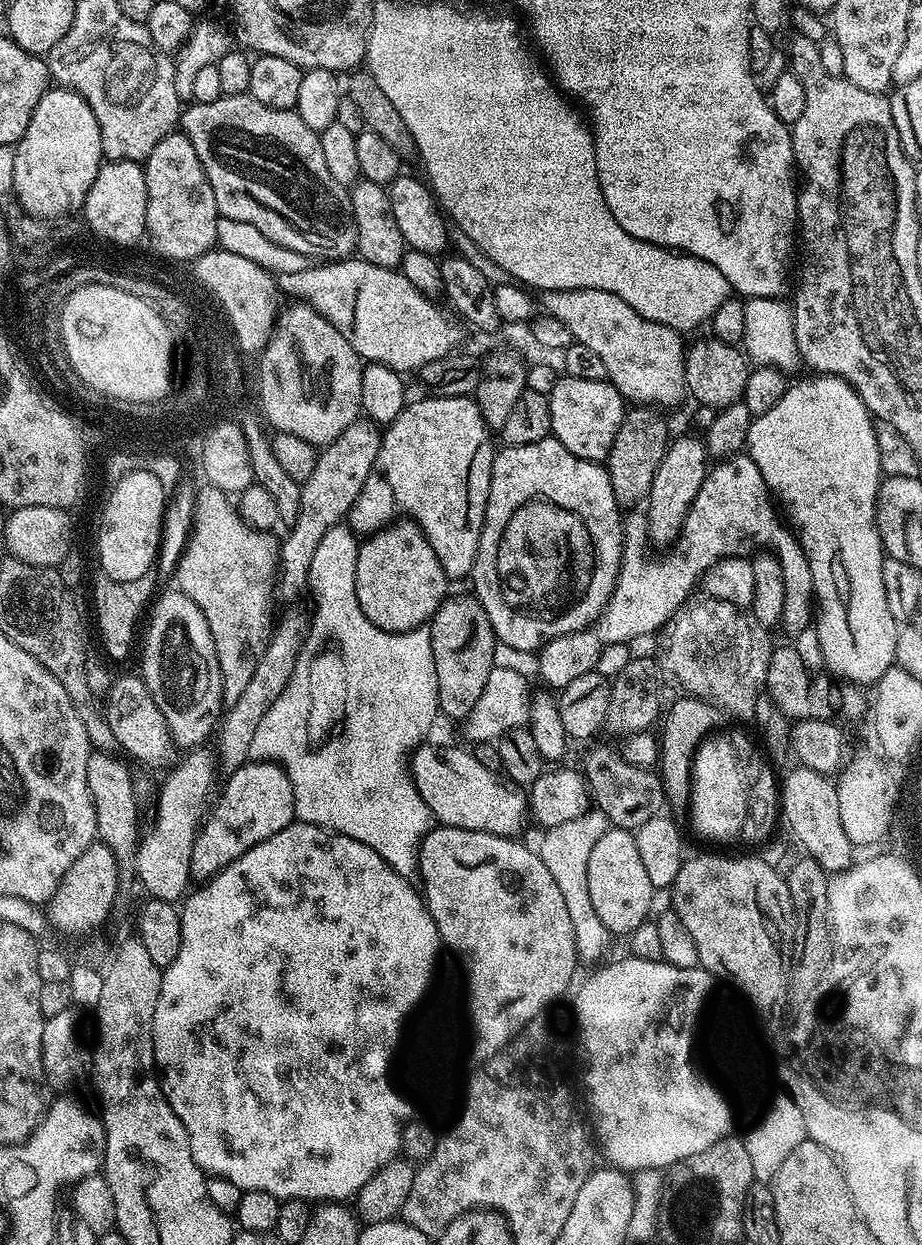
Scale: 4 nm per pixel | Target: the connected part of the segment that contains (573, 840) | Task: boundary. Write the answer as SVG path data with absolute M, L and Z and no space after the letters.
M589 810L570 822L562 822L559 826L547 829L543 833L542 846L539 845L538 848L546 868L553 875L554 882L566 901L566 910L569 911L570 920L574 925L577 955L588 962L598 959L605 952L609 942L612 942L611 933L594 912L587 881L590 853L609 826L608 820L598 810Z

